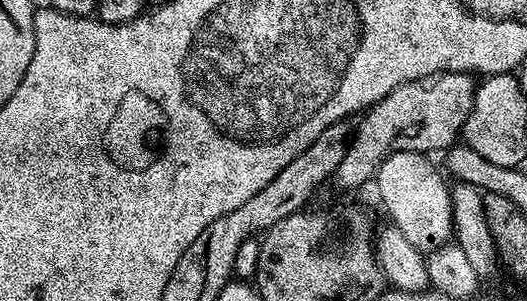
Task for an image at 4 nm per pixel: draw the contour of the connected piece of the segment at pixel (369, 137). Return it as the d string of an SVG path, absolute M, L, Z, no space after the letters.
M436 73L433 77L395 87L391 95L365 110L358 120L361 122L356 122L353 142L343 163L339 163L335 181L345 189L357 189L376 178L377 169L392 153L434 155L458 144L477 87L478 82L471 73Z

